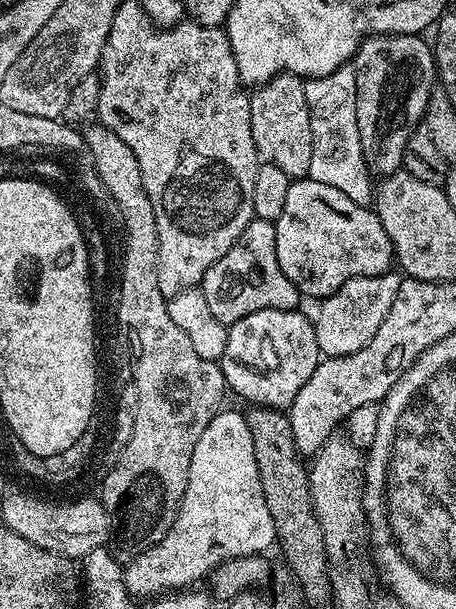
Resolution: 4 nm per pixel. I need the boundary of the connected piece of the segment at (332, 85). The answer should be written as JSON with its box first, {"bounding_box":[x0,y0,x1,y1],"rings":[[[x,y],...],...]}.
{"bounding_box":[305,67,373,205],"rings":[[[346,67],[333,70],[328,76],[312,76],[305,83],[309,102],[309,118],[313,126],[313,162],[310,179],[337,186],[341,194],[349,194],[353,202],[370,205],[373,188],[369,181],[365,154],[361,150],[361,130],[357,130],[357,98],[355,73]]]}

